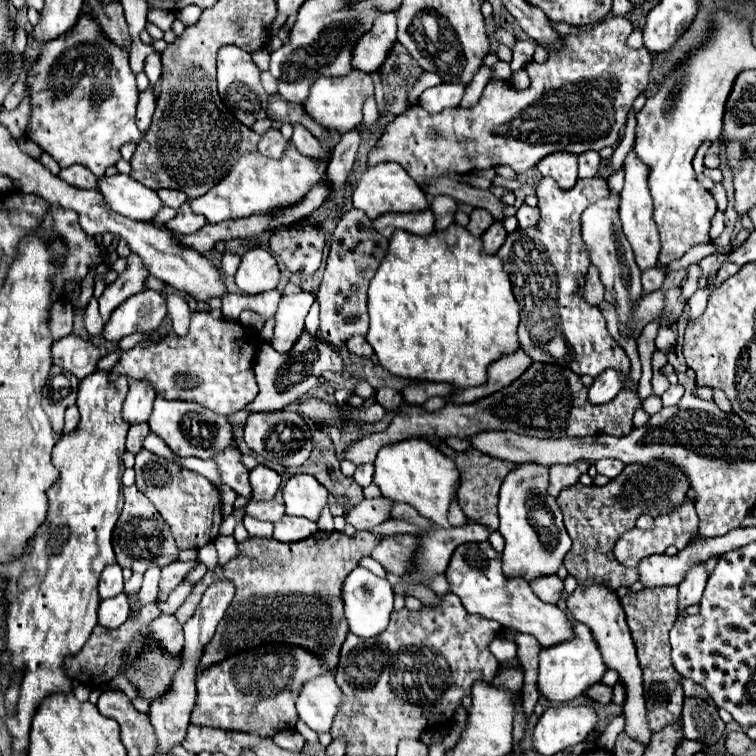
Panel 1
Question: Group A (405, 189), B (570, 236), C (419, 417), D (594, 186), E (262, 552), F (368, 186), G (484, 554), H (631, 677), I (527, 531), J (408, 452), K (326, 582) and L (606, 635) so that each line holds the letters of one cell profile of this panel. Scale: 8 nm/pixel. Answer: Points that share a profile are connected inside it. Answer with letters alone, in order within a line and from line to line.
A F
B D
C
E K
G
H L
I
J

